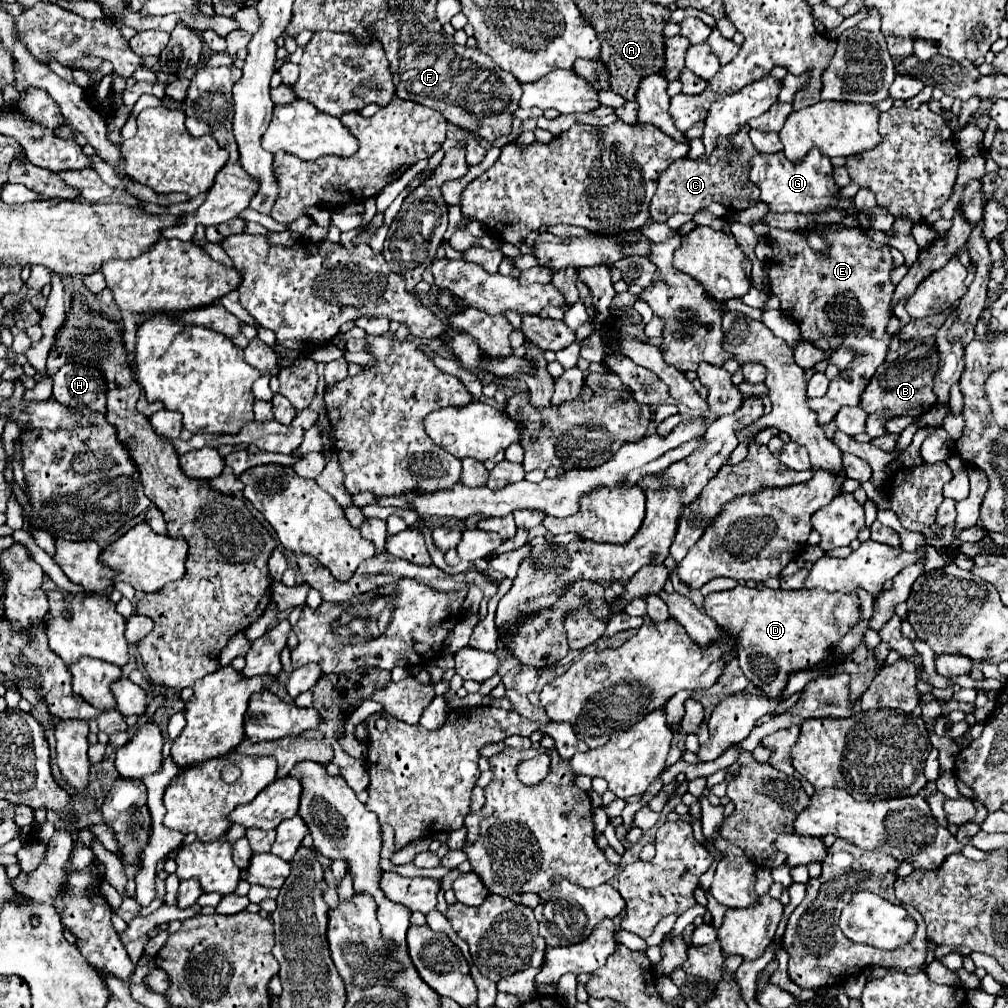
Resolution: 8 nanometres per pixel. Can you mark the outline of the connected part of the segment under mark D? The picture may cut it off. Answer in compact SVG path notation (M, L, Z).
M737 585L731 591L717 591L709 593L703 601L705 613L717 621L721 629L735 641L737 645L737 659L747 675L747 679L761 691L769 693L769 697L777 697L785 687L785 677L797 669L817 667L829 657L831 645L837 643L853 623L859 619L859 601L855 593L825 593L823 589L799 589L799 591L785 591L785 589L749 589L745 585Z

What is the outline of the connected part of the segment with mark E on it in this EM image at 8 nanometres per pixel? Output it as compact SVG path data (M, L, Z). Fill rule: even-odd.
M819 225L815 229L827 241L827 255L809 247L805 229L785 231L771 229L773 259L769 263L771 293L779 299L781 311L795 315L795 321L809 341L841 339L843 347L855 349L857 355L850 368L842 370L830 380L823 397L807 397L809 409L817 413L819 425L833 421L837 411L845 405L857 405L861 389L869 383L877 367L885 361L893 335L887 333L891 319L891 301L895 285L891 283L893 257L887 245L875 243L861 227Z

